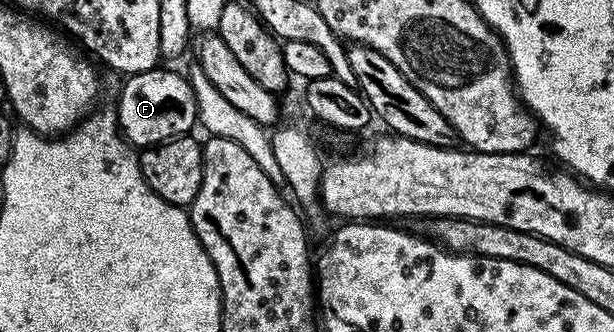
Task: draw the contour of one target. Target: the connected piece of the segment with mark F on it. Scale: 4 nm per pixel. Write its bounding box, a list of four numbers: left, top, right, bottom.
[114,68,198,148]

